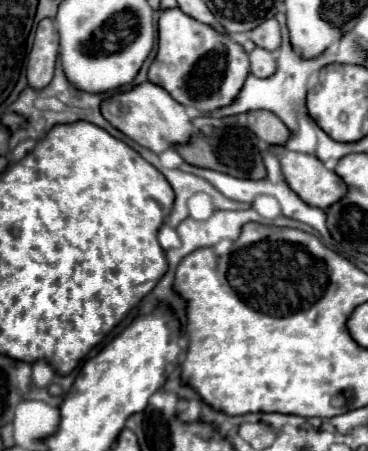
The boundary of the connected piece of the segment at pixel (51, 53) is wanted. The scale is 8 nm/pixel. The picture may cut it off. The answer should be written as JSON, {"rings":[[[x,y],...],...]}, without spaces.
{"rings":[[[52,18],[38,22],[34,46],[28,60],[28,86],[44,88],[50,84],[58,56],[58,32]]]}

